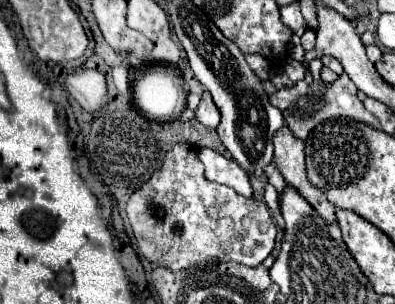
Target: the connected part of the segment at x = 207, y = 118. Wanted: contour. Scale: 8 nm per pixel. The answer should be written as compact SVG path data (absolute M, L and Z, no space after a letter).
M204 92L202 98L200 98L200 106L196 110L196 118L204 126L210 126L210 128L216 128L220 124L220 110L216 108L216 104L212 102L212 96L208 92Z

